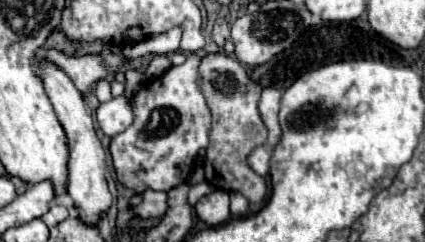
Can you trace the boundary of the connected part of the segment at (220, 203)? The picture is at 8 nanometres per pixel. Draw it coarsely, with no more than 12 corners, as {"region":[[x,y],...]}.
{"region":[[215,190],[195,204],[199,220],[219,226],[229,220],[229,194]]}

